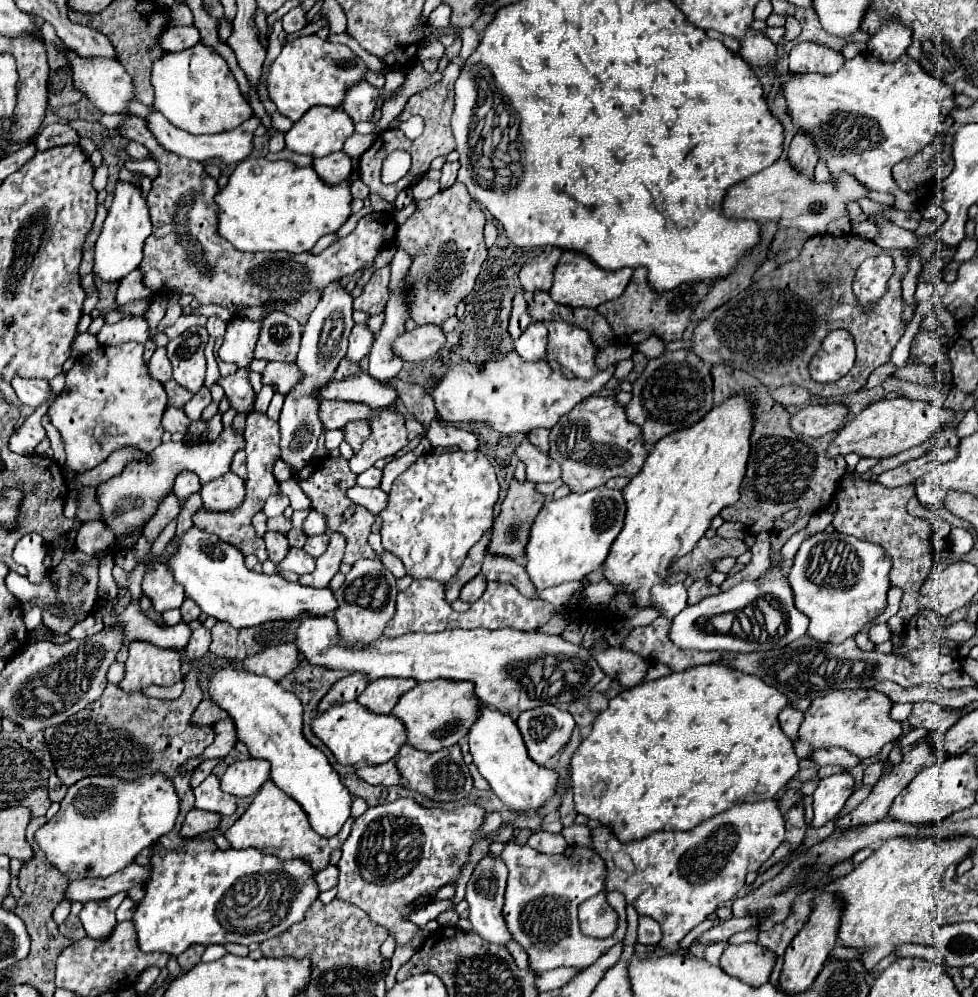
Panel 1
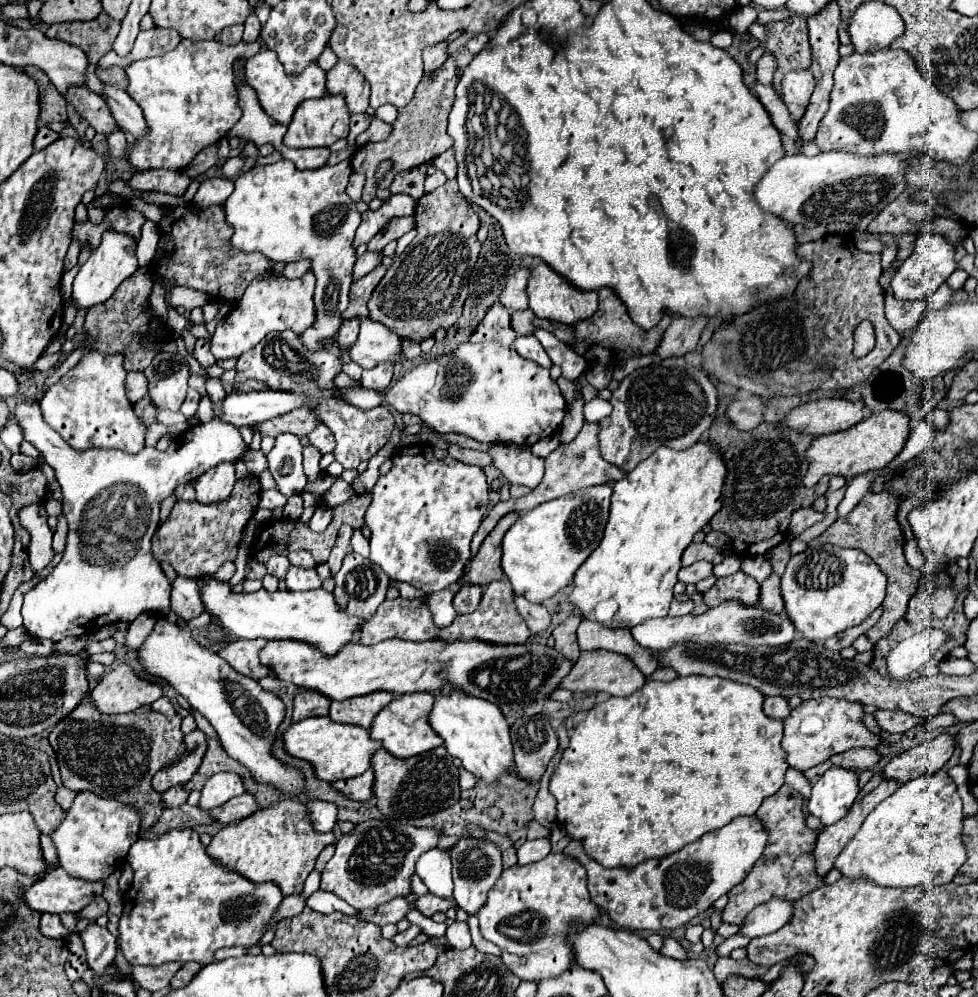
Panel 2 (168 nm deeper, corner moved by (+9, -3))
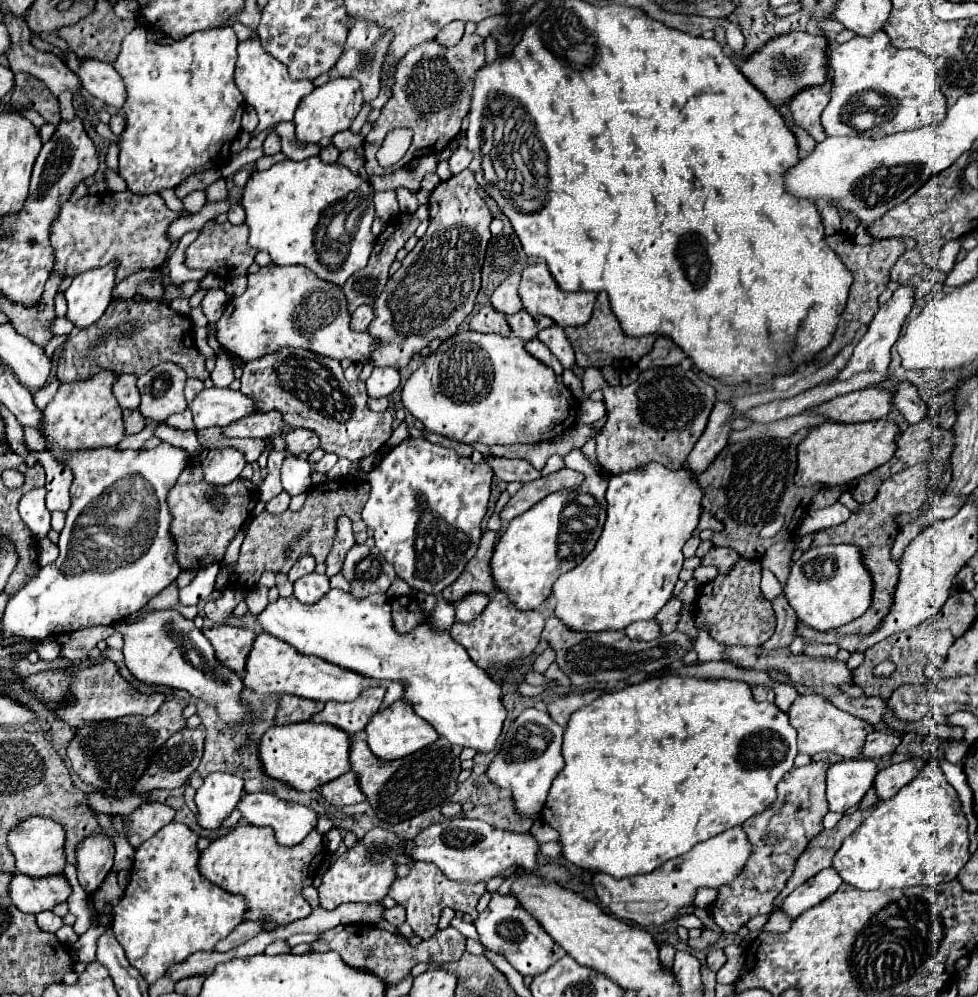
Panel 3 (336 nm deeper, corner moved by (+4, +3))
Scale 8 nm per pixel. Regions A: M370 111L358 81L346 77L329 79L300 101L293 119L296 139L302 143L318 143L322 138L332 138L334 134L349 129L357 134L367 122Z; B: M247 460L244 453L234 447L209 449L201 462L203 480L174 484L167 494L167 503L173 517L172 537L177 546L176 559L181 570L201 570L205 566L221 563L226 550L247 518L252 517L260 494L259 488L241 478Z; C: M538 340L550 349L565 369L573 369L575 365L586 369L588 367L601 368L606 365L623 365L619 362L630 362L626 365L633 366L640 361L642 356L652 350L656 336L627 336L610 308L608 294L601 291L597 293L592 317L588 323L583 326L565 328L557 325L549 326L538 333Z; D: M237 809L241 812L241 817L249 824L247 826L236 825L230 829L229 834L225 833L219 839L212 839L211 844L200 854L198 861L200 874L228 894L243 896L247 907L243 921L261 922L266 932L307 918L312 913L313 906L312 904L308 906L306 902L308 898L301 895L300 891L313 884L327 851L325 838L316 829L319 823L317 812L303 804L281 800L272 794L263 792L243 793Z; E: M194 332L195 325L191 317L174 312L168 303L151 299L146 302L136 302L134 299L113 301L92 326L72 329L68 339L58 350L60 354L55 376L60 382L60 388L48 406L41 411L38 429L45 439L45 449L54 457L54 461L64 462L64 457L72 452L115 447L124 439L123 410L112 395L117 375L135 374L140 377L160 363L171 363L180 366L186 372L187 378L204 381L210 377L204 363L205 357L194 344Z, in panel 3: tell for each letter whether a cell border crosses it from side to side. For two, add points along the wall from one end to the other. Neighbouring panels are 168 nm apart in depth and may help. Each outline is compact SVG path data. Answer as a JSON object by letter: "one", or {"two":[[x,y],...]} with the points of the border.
{"A":{"two":[[364,102],[351,121],[349,128]]},"B":{"two":[[239,477],[226,484],[219,485],[202,480]]},"C":{"two":[[565,328],[565,335],[570,342],[576,364]]},"D":{"two":[[249,824],[268,826],[273,832],[275,839],[285,846],[299,843],[315,829]]},"E":{"two":[[116,375],[110,370],[102,369],[88,379],[60,384]]}}

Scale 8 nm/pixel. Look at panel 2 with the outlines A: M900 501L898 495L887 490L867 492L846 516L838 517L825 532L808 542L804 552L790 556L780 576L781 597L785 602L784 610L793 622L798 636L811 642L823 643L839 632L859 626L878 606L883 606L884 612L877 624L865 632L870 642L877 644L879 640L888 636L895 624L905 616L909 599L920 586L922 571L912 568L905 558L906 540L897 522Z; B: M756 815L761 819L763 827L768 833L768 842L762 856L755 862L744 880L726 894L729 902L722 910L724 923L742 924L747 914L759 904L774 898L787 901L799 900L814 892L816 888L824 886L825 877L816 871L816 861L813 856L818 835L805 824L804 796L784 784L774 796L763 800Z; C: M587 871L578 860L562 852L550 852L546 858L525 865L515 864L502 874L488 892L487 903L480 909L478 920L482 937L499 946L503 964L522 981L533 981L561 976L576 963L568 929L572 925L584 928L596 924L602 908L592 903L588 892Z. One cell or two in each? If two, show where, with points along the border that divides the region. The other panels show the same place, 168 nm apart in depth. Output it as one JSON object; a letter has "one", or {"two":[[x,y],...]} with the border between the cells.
{"A":{"two":[[808,546],[829,542],[842,547],[862,549],[886,576],[882,605]]},"B":"one","C":"one"}

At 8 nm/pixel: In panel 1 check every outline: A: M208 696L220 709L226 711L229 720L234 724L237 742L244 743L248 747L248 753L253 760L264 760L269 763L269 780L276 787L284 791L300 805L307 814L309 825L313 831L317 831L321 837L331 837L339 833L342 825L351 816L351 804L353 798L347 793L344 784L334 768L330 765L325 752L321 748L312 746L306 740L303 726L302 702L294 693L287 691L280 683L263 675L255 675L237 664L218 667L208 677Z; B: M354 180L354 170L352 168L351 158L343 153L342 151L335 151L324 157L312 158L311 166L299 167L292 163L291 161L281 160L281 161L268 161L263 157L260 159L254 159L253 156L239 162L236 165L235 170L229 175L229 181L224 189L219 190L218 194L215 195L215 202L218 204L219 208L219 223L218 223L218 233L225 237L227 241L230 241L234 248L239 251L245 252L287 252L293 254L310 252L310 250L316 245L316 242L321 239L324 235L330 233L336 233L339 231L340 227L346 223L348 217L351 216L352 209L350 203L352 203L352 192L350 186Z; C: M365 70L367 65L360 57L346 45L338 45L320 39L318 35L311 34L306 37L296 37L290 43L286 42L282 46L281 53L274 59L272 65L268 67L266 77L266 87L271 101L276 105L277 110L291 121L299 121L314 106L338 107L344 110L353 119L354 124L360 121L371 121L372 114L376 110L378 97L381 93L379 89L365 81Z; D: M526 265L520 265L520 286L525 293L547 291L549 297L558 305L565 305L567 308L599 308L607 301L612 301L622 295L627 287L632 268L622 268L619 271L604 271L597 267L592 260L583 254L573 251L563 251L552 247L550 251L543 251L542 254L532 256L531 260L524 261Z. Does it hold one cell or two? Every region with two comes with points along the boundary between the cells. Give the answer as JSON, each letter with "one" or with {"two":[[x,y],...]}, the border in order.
{"A":"one","B":{"two":[[310,166],[325,182],[330,184],[344,180],[353,173]]},"C":{"two":[[364,80],[353,84],[343,94],[341,105]]},"D":{"two":[[563,251],[552,269],[552,279],[547,289],[548,291]]}}

